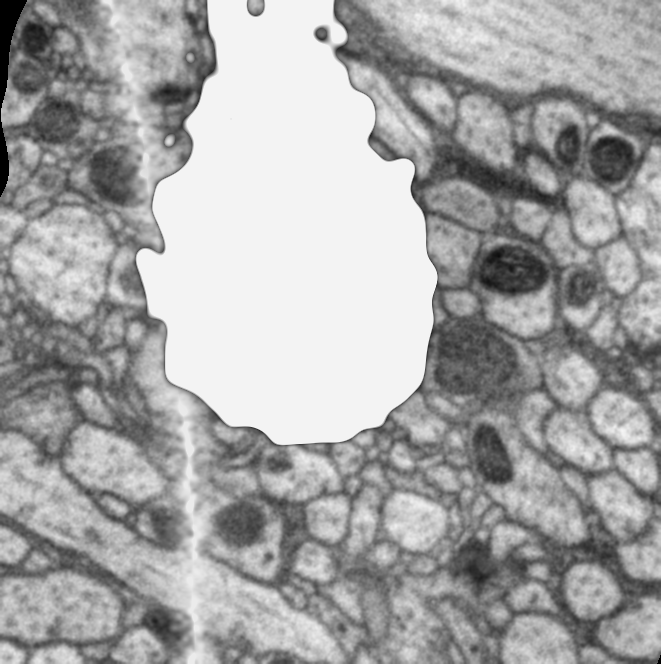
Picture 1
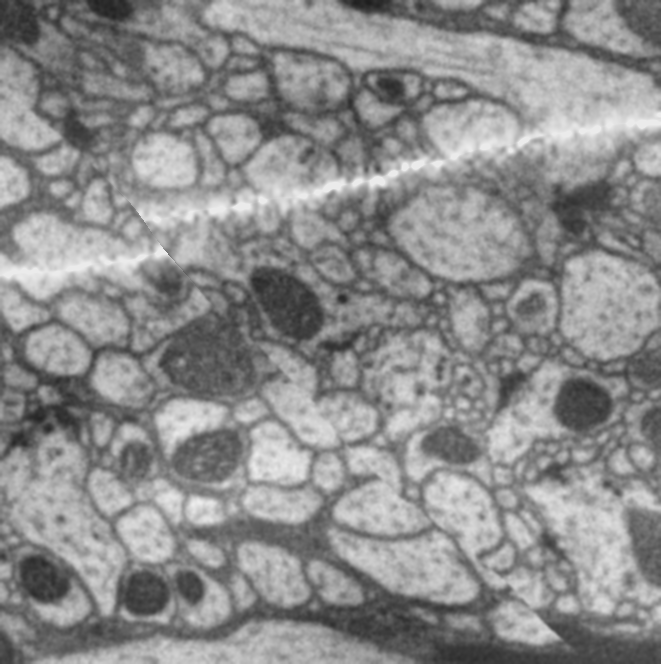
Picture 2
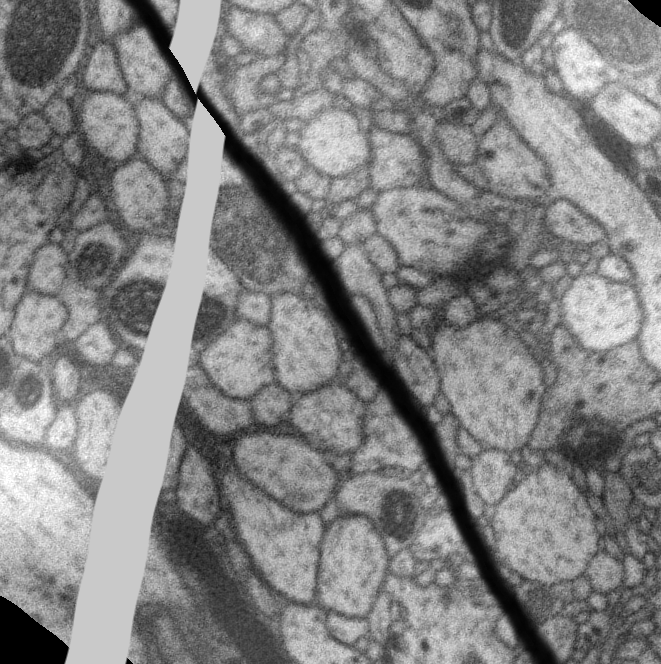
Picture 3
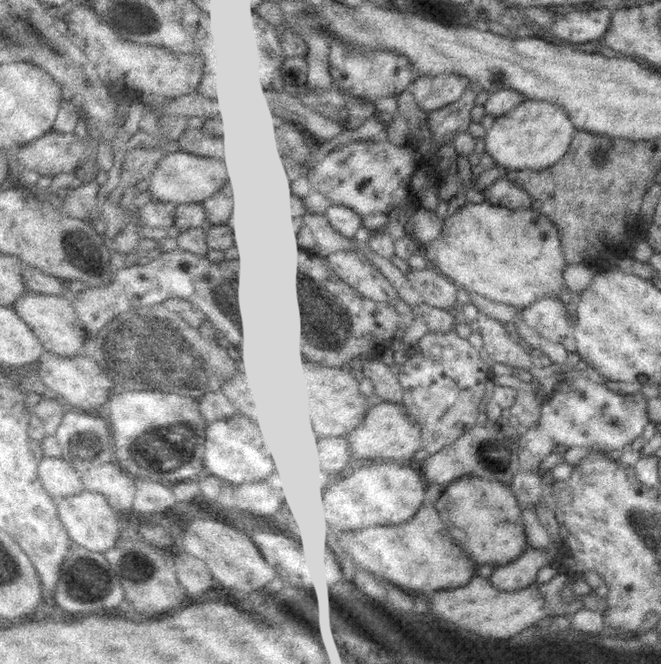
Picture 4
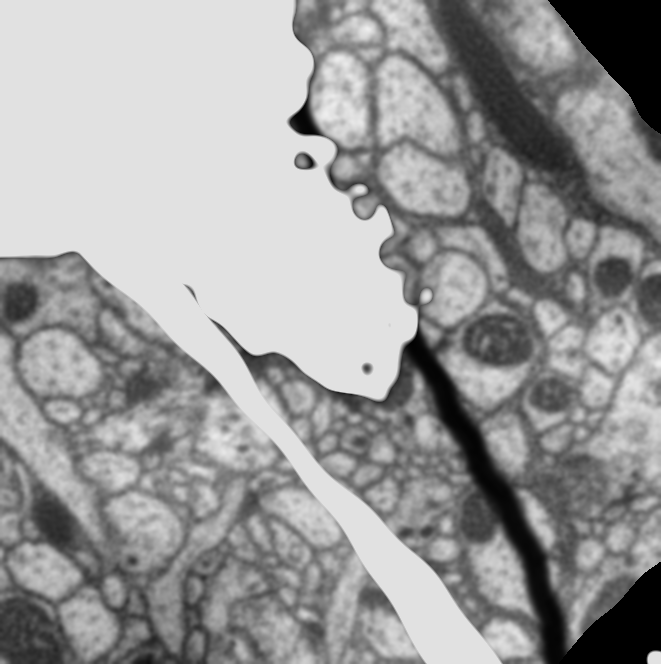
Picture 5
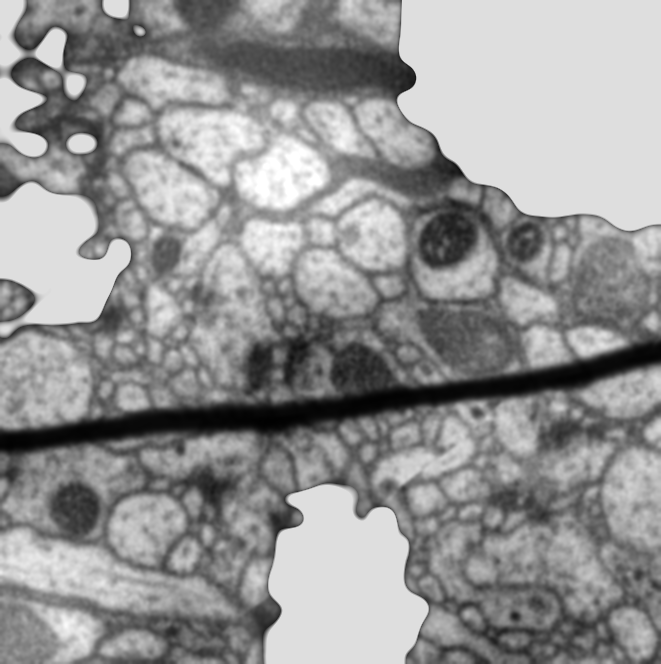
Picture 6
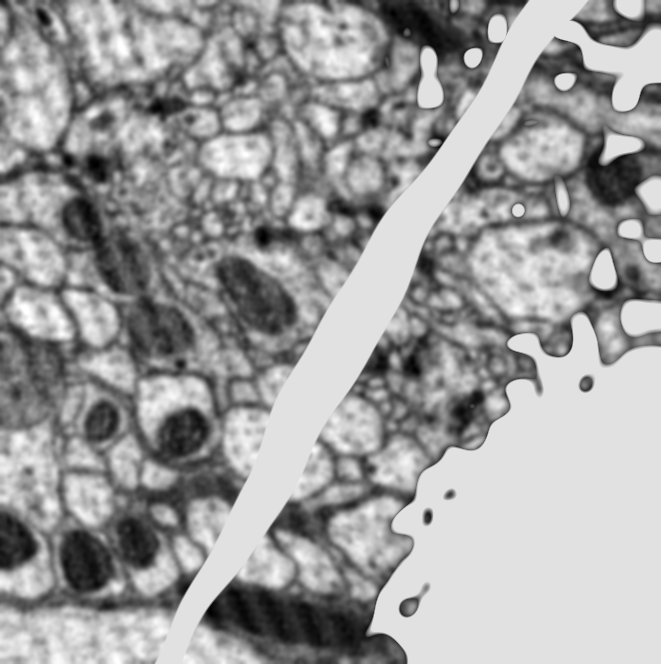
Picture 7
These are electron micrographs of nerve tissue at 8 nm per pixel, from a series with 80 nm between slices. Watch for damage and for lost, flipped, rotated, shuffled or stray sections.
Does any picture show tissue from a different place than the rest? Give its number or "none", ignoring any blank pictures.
none

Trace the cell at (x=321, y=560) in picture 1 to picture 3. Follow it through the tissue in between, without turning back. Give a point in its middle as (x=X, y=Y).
(x=459, y=143)

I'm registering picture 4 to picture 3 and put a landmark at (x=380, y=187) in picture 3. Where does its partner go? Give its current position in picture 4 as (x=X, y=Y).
(x=295, y=170)

